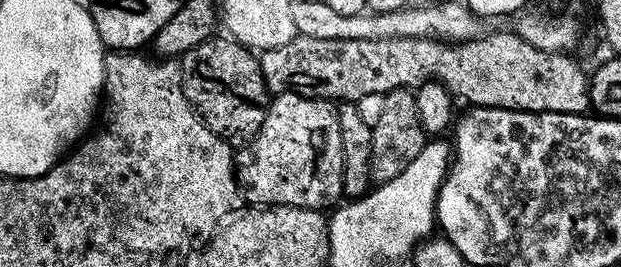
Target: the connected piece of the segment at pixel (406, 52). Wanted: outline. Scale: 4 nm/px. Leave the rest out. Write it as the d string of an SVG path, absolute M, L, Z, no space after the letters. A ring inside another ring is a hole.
M511 30L464 43L409 37L321 41L297 35L288 44L264 50L258 60L272 96L292 91L310 99L358 101L370 94L384 96L399 87L415 89L427 80L438 80L452 96L463 98L471 107L585 115L592 110L591 81L571 57L537 49Z

